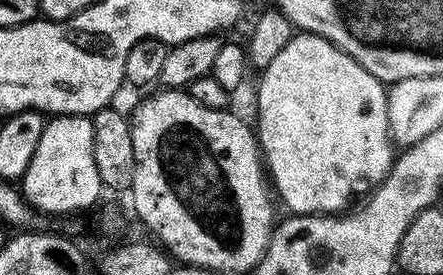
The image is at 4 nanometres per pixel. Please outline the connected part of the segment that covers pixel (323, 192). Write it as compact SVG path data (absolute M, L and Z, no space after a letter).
M294 33L286 47L260 71L255 133L276 197L294 214L335 214L350 209L353 194L368 195L389 174L395 157L388 124L386 83L318 34Z

